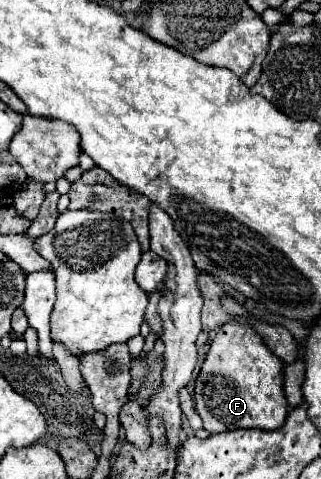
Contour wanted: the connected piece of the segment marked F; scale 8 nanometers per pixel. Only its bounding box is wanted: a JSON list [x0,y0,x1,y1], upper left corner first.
[194,322,288,434]

